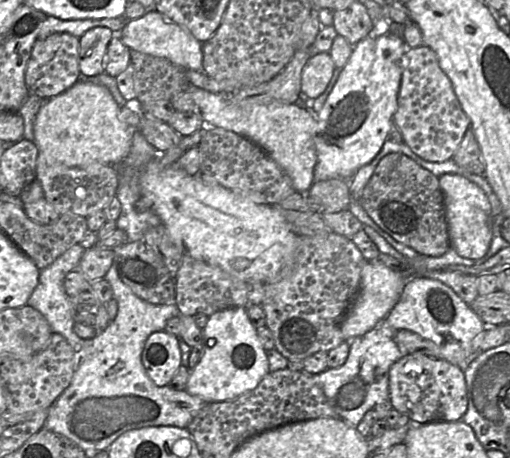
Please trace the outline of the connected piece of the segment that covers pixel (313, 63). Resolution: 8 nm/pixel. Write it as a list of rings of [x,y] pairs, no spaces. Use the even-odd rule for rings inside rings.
[[[329,52],[311,54],[301,73],[301,93],[306,99],[315,99],[327,88],[335,65]]]

